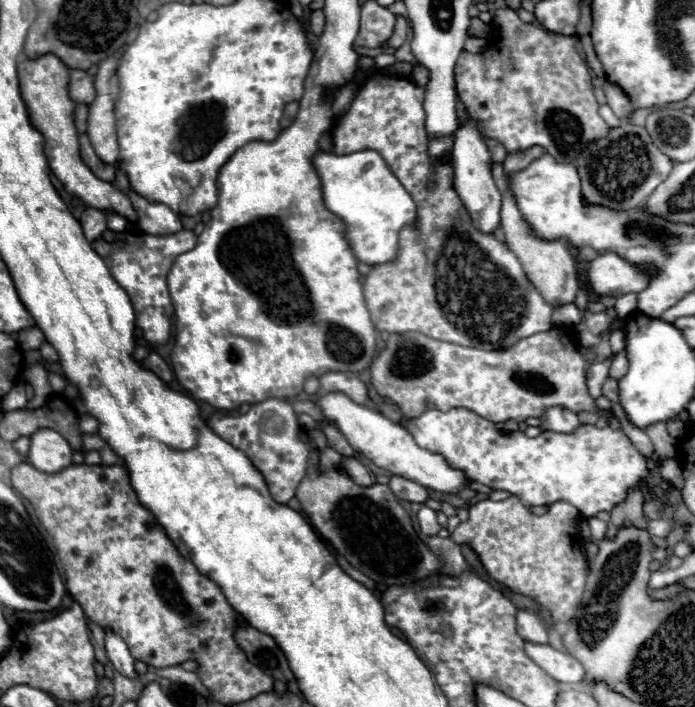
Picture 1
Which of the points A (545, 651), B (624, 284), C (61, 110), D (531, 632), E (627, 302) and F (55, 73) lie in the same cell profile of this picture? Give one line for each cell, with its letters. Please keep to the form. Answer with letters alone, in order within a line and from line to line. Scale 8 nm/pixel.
A
B
C F
D
E

